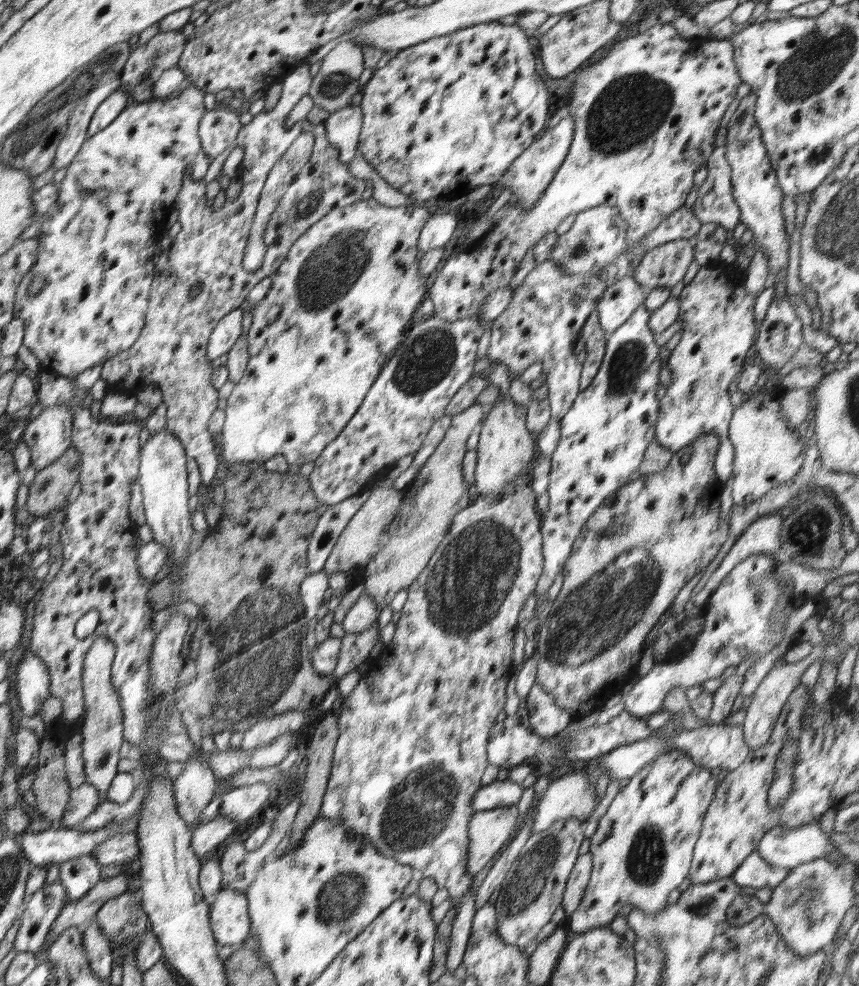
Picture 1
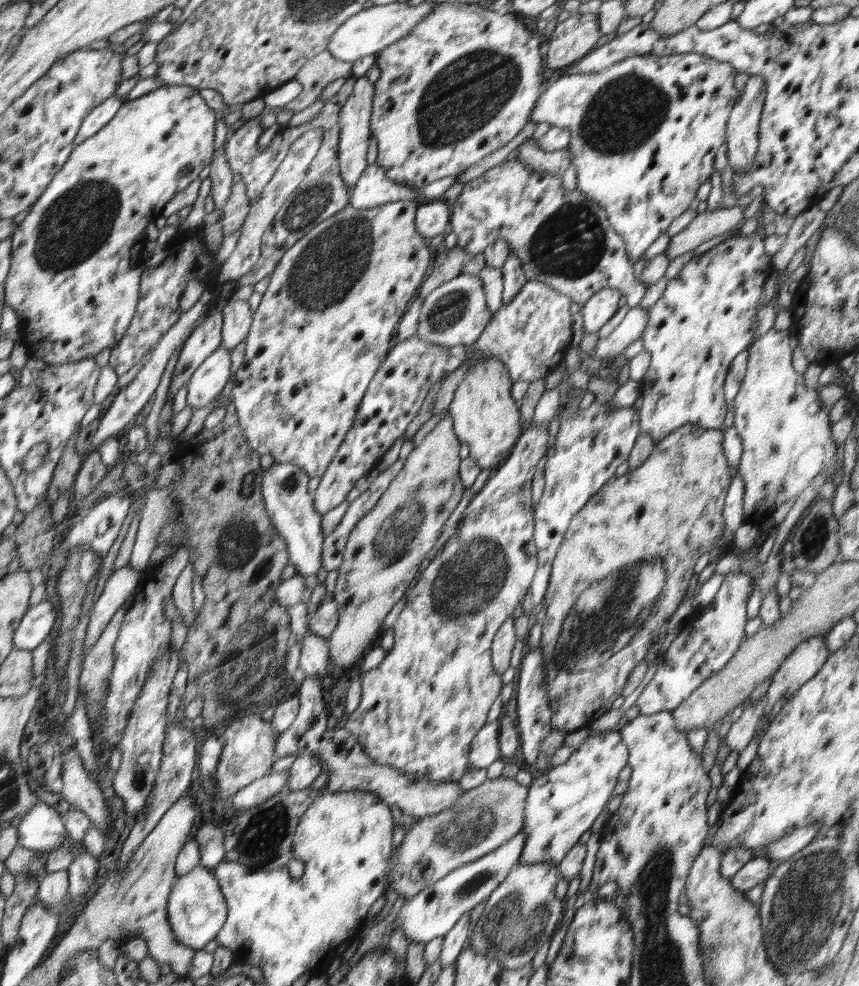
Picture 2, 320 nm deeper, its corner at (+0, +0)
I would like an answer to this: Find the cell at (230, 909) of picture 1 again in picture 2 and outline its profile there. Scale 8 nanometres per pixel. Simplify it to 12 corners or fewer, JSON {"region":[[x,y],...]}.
{"region":[[211,870],[176,877],[167,900],[175,939],[217,938],[227,901]]}

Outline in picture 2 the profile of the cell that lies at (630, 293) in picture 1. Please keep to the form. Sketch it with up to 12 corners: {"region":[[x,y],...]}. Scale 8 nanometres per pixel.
{"region":[[604,288],[583,307],[584,331],[599,332],[619,310],[622,294]]}

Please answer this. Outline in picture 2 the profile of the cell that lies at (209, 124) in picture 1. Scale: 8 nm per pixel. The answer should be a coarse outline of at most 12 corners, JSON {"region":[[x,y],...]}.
{"region":[[225,145],[210,163],[210,194],[216,210],[230,196],[233,172],[227,165]]}

